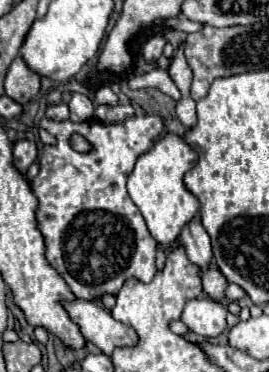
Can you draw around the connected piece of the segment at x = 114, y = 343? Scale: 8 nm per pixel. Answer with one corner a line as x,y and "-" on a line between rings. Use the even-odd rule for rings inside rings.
75,300
75,302
67,302
65,308
71,320
79,324
83,336
107,356
111,356
111,352
119,346
137,344
137,332
131,326
117,322
109,310
97,306
95,302

